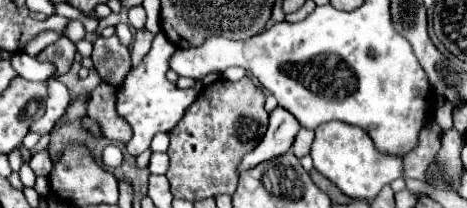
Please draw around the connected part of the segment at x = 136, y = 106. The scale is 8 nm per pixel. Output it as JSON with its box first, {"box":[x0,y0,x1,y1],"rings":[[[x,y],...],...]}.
{"box":[116,32,202,156],"rings":[[[160,32],[152,42],[150,52],[144,56],[144,60],[136,68],[132,68],[132,72],[126,76],[124,86],[120,86],[116,92],[116,112],[134,130],[134,136],[126,145],[127,151],[132,156],[140,156],[144,150],[148,150],[154,134],[170,132],[180,122],[186,108],[196,100],[196,96],[202,90],[202,80],[196,80],[192,88],[184,88],[184,90],[168,82],[166,72],[170,70],[170,58],[174,52],[176,52],[174,44],[170,44],[170,40],[164,38]]]}

